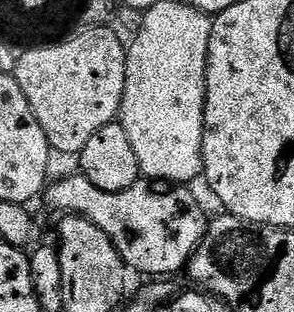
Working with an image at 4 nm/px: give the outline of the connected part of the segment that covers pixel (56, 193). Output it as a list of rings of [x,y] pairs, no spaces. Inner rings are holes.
[[[74,172],[59,182],[51,181],[44,191],[44,199],[58,216],[73,216],[87,218],[100,232],[112,240],[112,244],[120,252],[123,262],[131,271],[139,270],[142,274],[174,274],[177,270],[185,271],[189,260],[194,254],[202,237],[206,235],[208,225],[207,215],[202,215],[202,206],[196,195],[186,184],[172,182],[156,182],[153,180],[139,180],[124,192],[104,192],[92,184],[81,172]]]

